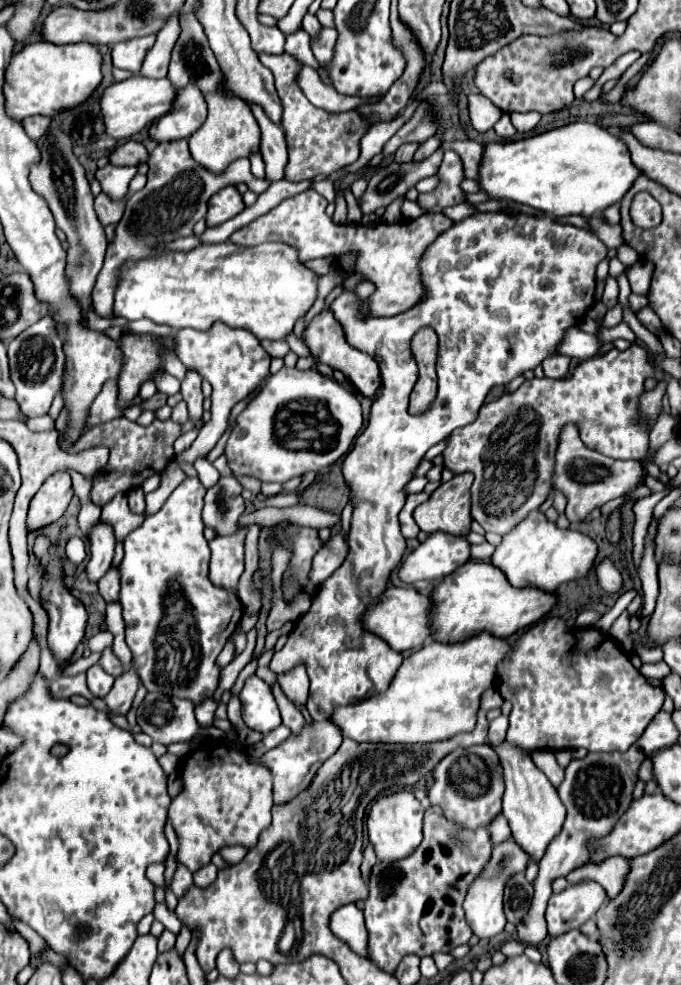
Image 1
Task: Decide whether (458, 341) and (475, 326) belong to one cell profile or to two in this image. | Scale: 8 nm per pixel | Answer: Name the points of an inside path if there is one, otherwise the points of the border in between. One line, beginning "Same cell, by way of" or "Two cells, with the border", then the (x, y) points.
Same cell, by way of (465, 348), (469, 342)

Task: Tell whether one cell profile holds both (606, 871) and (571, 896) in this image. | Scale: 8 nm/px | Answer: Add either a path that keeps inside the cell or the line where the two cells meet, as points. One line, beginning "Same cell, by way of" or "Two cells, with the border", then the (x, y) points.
Two cells, with the border (569, 884), (583, 884), (584, 881), (594, 881), (594, 883), (600, 884), (604, 888), (604, 891), (607, 895), (607, 900)

